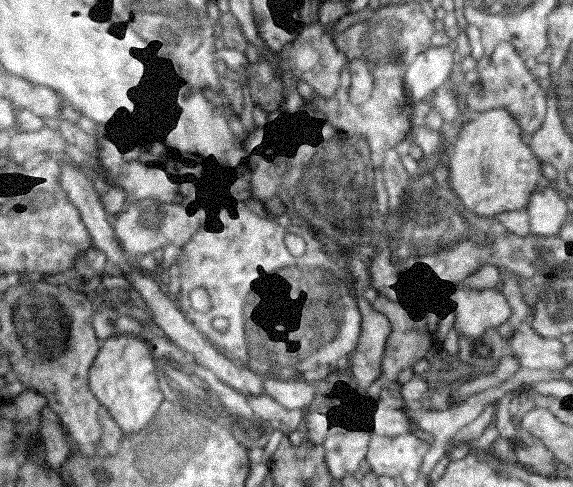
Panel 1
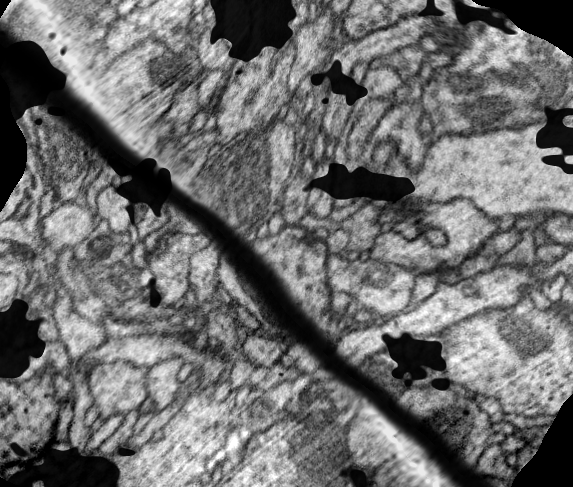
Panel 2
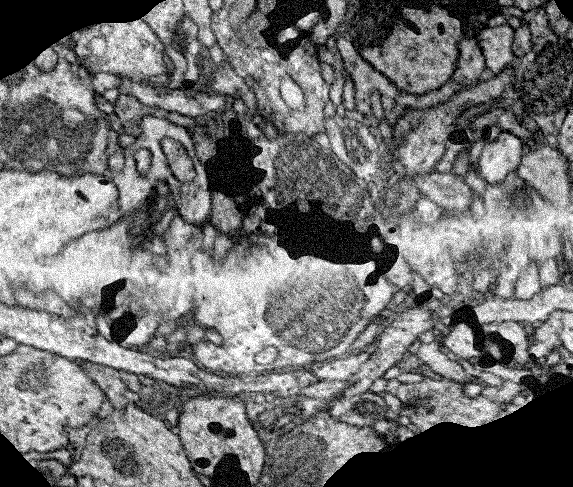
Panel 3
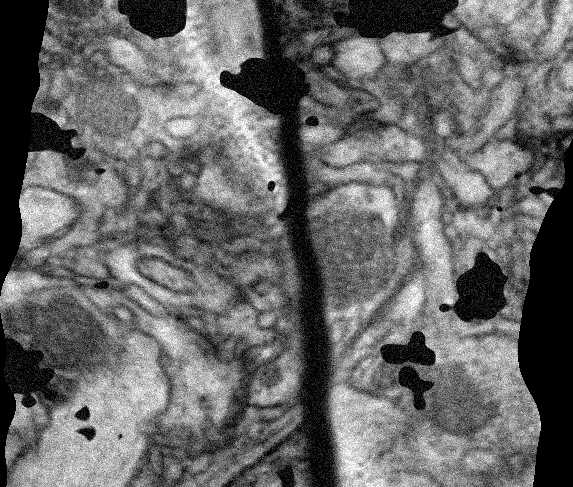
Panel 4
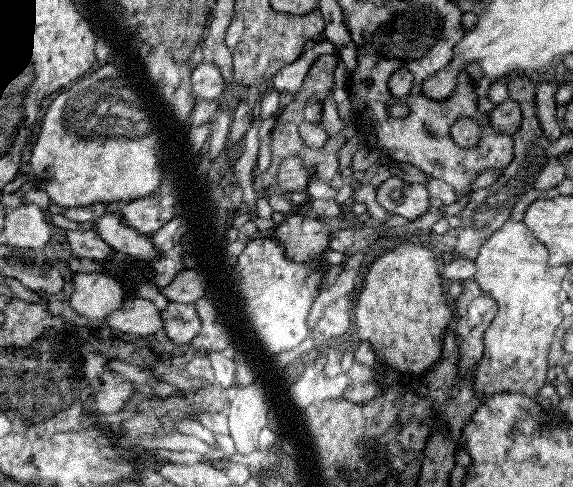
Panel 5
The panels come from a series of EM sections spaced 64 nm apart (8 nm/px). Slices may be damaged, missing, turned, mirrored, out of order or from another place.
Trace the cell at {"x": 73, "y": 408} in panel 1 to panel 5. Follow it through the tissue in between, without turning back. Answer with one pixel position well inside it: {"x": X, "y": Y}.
{"x": 512, "y": 266}

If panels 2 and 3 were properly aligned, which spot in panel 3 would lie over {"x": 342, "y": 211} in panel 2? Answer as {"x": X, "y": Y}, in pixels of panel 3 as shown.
{"x": 201, "y": 227}

